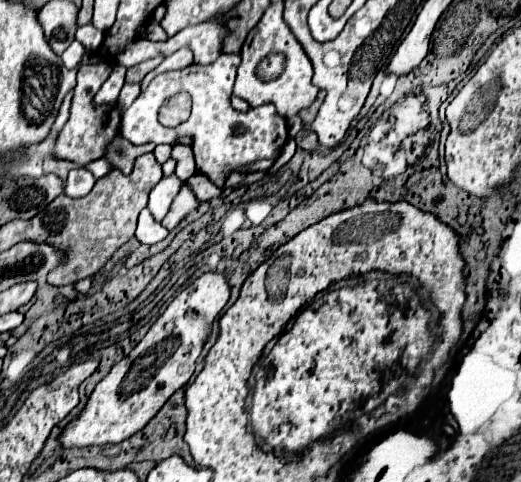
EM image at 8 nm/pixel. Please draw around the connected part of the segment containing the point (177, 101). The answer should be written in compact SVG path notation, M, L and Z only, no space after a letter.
M186 92L172 96L162 106L164 108L160 108L160 112L158 112L162 126L170 126L170 128L180 126L190 116L190 96Z

